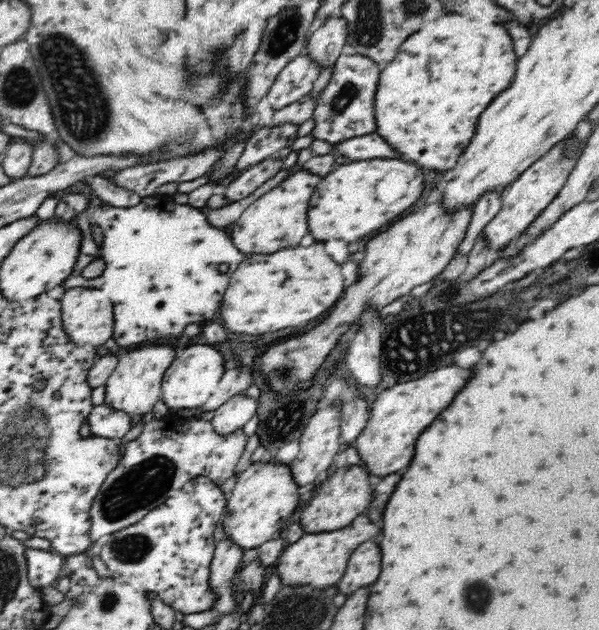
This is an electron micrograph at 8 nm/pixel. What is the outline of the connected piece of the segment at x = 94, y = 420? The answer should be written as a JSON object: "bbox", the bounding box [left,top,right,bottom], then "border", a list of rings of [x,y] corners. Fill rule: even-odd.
{"bbox":[85,405,133,440],"border":[[[95,405],[85,418],[90,434],[120,440],[131,430],[133,417],[125,411],[119,411],[109,405]]]}

